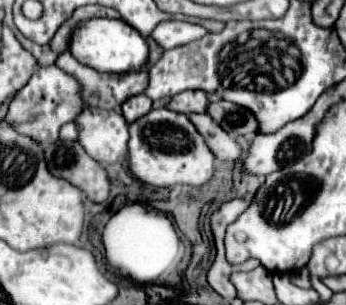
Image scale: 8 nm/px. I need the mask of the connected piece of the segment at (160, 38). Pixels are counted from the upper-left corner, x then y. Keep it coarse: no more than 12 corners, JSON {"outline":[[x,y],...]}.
{"outline":[[168,20],[152,38],[164,50],[194,42],[206,34],[198,24]]}

